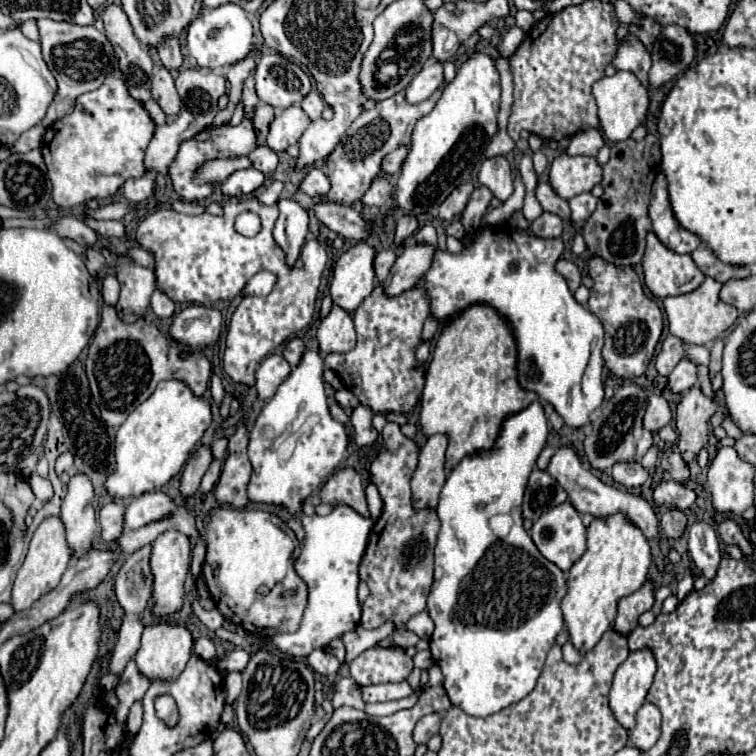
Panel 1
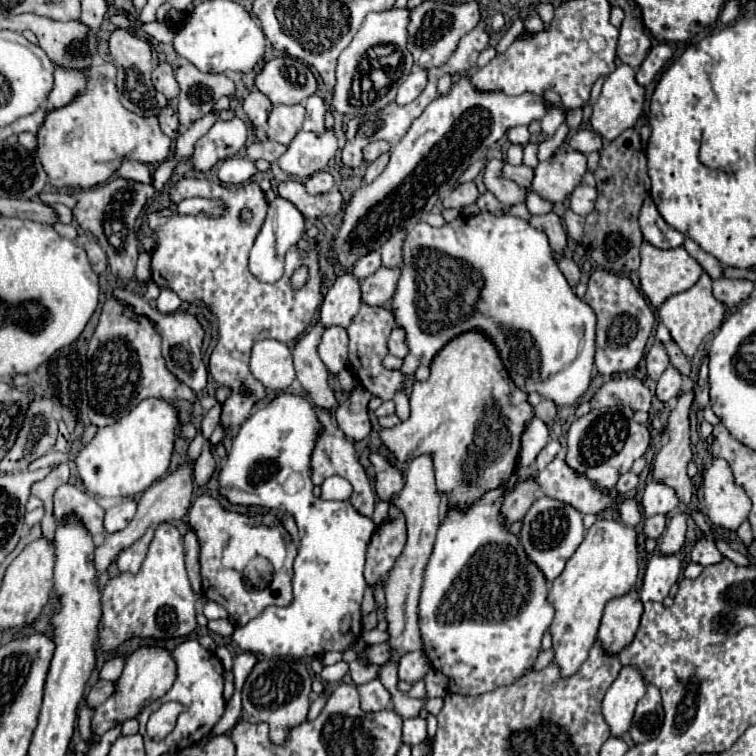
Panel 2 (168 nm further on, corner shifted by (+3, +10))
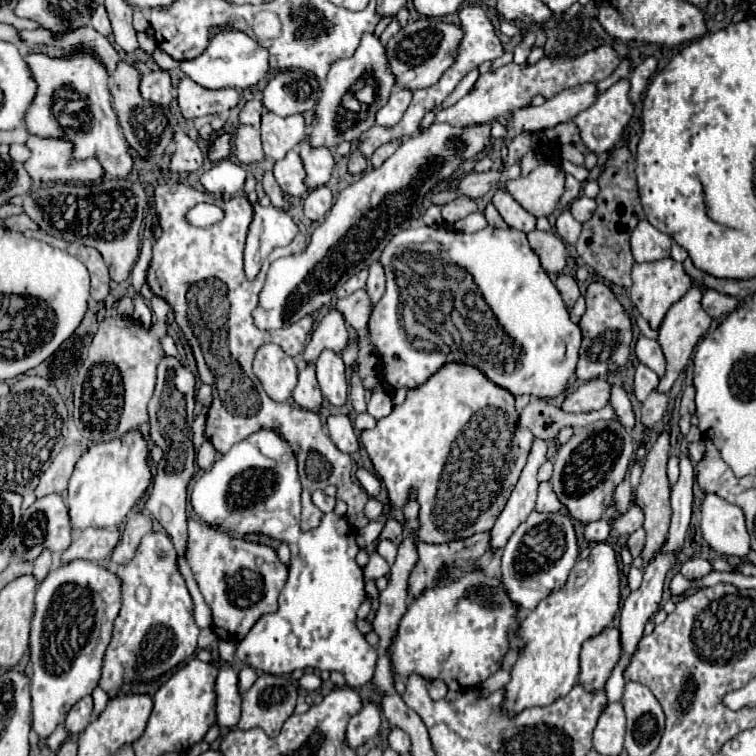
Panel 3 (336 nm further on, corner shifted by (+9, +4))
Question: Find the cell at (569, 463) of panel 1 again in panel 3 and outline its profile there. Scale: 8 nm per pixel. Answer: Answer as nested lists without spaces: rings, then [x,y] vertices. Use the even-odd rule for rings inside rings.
[[[543,482],[539,484],[539,496],[537,496],[537,506],[535,510],[537,512],[559,512],[563,506],[561,502],[557,500],[555,492],[551,490],[551,484],[549,482]]]

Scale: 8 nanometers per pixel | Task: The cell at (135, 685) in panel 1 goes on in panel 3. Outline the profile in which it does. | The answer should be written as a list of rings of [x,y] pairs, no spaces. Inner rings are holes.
[[[91,696],[79,700],[69,712],[67,712],[67,718],[65,718],[65,728],[69,734],[79,734],[81,730],[87,728],[89,720],[91,720],[91,712],[93,712],[93,700]]]

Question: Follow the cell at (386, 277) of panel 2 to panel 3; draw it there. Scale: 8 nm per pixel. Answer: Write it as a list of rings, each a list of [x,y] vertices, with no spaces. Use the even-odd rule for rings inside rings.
[[[357,290],[355,294],[351,294],[351,296],[343,298],[343,300],[337,300],[335,310],[341,312],[347,326],[351,326],[353,330],[363,330],[363,328],[367,328],[367,320],[371,316],[373,306],[371,306],[371,302],[367,298],[367,292]]]

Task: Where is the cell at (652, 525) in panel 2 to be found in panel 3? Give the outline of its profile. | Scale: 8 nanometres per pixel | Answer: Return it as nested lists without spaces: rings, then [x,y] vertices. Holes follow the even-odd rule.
[[[639,528],[639,530],[635,530],[635,532],[629,536],[629,540],[627,540],[627,548],[629,548],[629,552],[631,552],[633,558],[641,556],[643,544],[645,544],[645,530]]]

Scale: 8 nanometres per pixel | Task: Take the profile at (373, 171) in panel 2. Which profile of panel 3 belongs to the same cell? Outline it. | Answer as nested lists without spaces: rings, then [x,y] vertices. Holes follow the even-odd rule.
[[[393,140],[393,142],[387,142],[387,144],[383,144],[383,146],[379,146],[377,150],[375,150],[375,154],[371,156],[371,164],[373,164],[373,168],[379,168],[395,150],[397,150],[397,146],[401,144],[401,140]]]

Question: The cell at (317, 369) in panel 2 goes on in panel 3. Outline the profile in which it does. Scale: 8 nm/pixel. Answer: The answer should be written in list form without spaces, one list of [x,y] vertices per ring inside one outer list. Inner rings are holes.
[[[303,366],[299,372],[299,382],[293,390],[293,400],[305,410],[317,412],[323,402],[323,394],[319,390],[317,378],[315,378],[315,368],[313,366]]]

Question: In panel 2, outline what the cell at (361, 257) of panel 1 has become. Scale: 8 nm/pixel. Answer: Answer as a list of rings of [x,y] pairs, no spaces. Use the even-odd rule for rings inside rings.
[[[343,274],[325,294],[321,304],[321,322],[323,326],[343,326],[347,328],[351,318],[361,306],[361,284],[353,274]]]

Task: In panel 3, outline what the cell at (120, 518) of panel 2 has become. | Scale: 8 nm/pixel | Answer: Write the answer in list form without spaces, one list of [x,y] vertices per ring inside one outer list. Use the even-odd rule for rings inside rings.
[[[87,528],[73,534],[71,546],[61,554],[59,564],[67,564],[73,560],[103,560],[109,556],[119,542],[117,530],[97,530]]]

